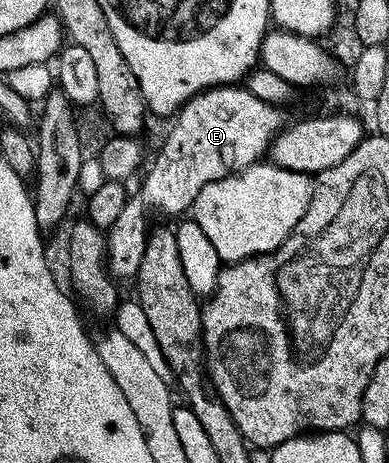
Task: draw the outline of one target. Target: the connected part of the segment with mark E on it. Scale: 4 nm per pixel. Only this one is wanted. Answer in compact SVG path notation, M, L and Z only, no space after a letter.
M219 85L212 89L204 89L201 93L197 93L196 96L193 97L192 100L186 102L185 105L182 106L181 109L178 110L176 116L173 118L174 126L170 129L170 134L167 135L166 138L162 141L162 146L158 149L158 154L154 157L154 162L149 165L145 170L146 178L142 181L142 190L139 191L138 194L131 196L129 200L127 200L126 206L124 207L124 211L120 211L120 215L116 215L116 223L112 223L112 227L108 230L105 230L105 238L106 238L106 258L105 265L106 270L113 278L115 282L122 283L122 281L126 281L129 279L137 278L138 272L140 271L140 263L144 259L144 247L146 246L146 239L150 236L150 231L152 228L152 222L150 222L150 212L155 209L158 213L167 213L168 216L177 218L179 215L177 213L182 213L185 211L193 210L194 208L194 200L196 199L196 195L200 195L200 191L204 191L204 187L208 187L208 183L212 183L213 181L219 181L220 179L224 179L225 177L231 177L233 173L241 173L243 169L247 169L249 165L259 164L269 154L270 146L273 145L275 137L278 136L279 133L282 132L284 128L284 120L282 121L282 113L283 110L276 105L270 105L267 102L263 101L263 99L258 99L256 95L252 95L249 93L248 89L245 87L235 87L234 85Z

